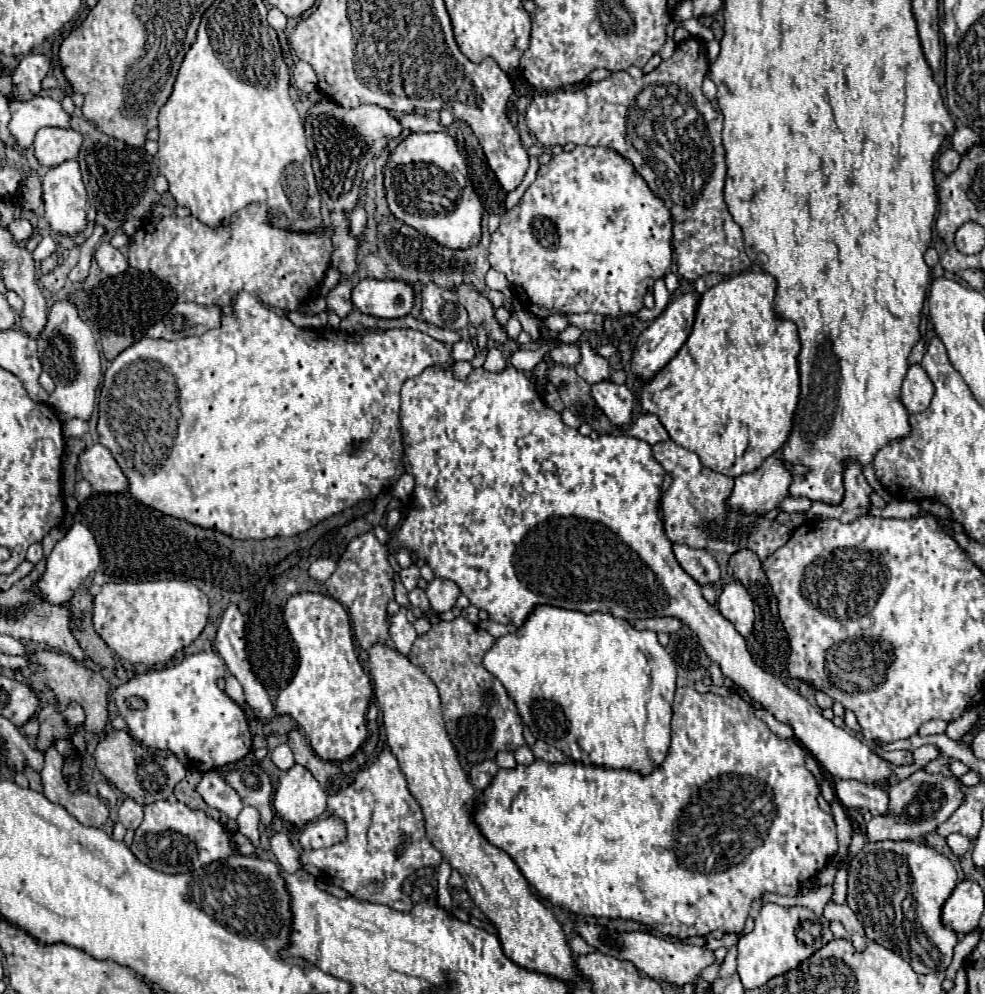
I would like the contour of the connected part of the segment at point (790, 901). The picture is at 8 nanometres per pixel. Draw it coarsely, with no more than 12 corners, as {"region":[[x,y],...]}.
{"region":[[819,886],[799,896],[763,894],[763,902],[805,906],[817,916],[833,894],[831,886]]}

